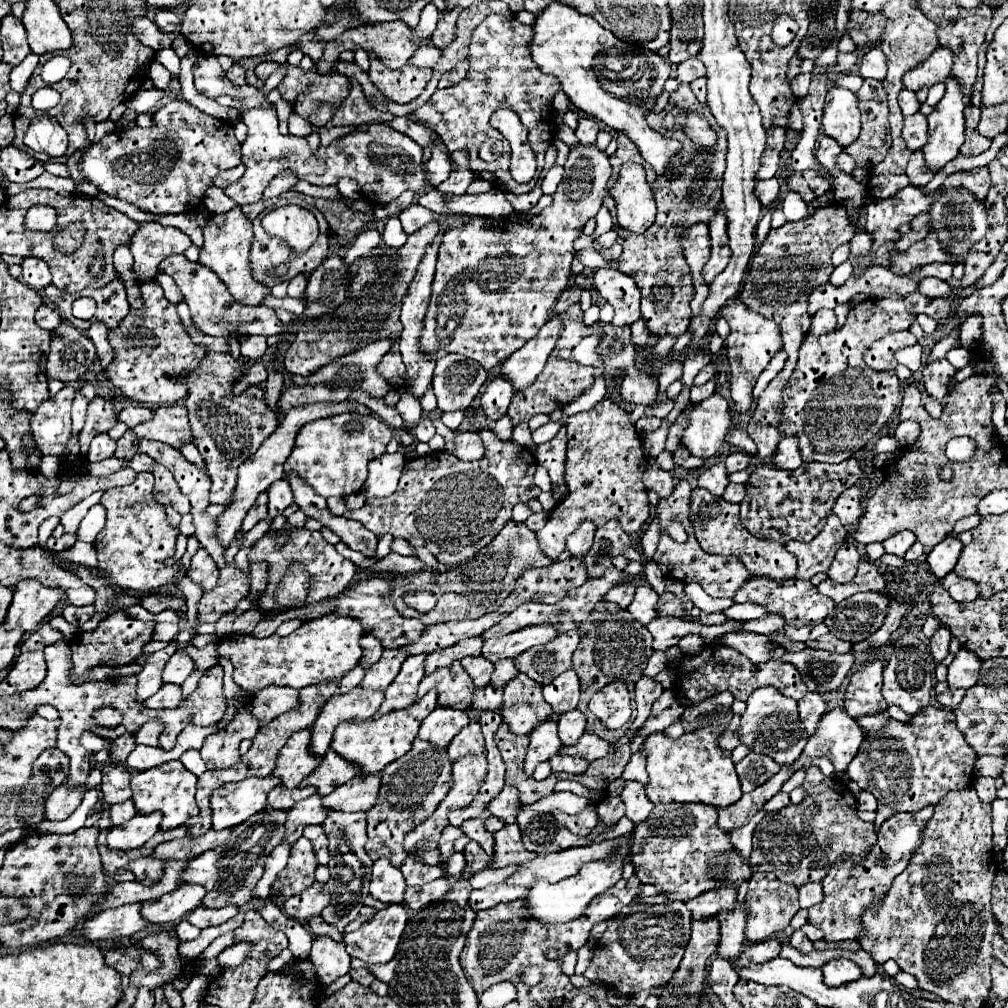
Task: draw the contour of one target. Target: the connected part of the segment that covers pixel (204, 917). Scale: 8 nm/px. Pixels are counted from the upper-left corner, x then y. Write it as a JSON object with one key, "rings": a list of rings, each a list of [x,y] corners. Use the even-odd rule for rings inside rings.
{"rings":[[[226,905],[222,909],[210,909],[210,907],[198,907],[194,913],[188,915],[188,921],[200,929],[210,927],[210,925],[220,925],[228,919],[232,919],[240,911],[238,905]]]}

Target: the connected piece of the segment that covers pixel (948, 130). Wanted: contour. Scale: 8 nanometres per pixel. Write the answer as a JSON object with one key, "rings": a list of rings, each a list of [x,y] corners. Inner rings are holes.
{"rings":[[[946,77],[944,81],[946,93],[934,111],[928,115],[928,145],[922,149],[926,157],[926,165],[932,171],[944,167],[950,159],[958,155],[960,145],[964,143],[964,109],[966,95],[962,93],[962,85],[954,81],[954,77]]]}

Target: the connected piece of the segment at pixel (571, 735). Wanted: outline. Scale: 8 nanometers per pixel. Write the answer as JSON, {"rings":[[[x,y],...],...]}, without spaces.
{"rings":[[[578,709],[566,711],[558,719],[558,737],[566,747],[570,747],[582,737],[584,727],[586,727],[586,717]]]}

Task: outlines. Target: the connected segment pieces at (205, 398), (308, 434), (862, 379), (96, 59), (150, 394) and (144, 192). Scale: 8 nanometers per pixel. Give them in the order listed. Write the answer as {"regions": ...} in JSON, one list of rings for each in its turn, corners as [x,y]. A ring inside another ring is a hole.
{"regions":[[[[216,339],[216,349],[208,351],[208,355],[200,361],[200,367],[182,375],[180,381],[188,385],[188,397],[184,401],[190,417],[190,429],[194,433],[194,443],[202,453],[206,463],[206,471],[212,479],[210,503],[230,503],[232,491],[236,487],[236,471],[244,459],[248,459],[262,441],[274,433],[278,427],[276,413],[266,405],[264,391],[258,387],[248,387],[244,393],[234,395],[236,377],[242,375],[242,367],[238,359],[230,355],[224,341]]],[[[340,413],[330,419],[318,419],[318,421],[312,421],[310,425],[304,425],[298,431],[294,449],[284,463],[284,469],[286,469],[286,475],[302,477],[316,493],[320,493],[326,499],[328,497],[348,497],[352,493],[358,493],[364,487],[366,477],[368,477],[368,463],[386,451],[386,445],[390,439],[392,439],[392,429],[382,419],[374,417],[372,413],[368,413],[368,415]]],[[[892,295],[886,299],[866,299],[860,305],[852,307],[846,323],[822,337],[806,335],[806,341],[800,347],[798,365],[790,377],[790,383],[784,391],[782,405],[782,421],[780,429],[784,435],[796,433],[800,439],[800,455],[804,463],[822,461],[822,463],[840,463],[860,451],[878,431],[886,425],[886,421],[896,411],[896,405],[902,401],[902,385],[895,370],[874,371],[866,363],[862,363],[862,351],[872,345],[876,339],[886,337],[894,329],[908,329],[916,319],[906,307],[902,295]]],[[[138,39],[126,41],[126,49],[118,49],[118,57],[114,57],[114,53],[106,53],[106,47],[98,45],[98,43],[94,45],[94,49],[82,49],[82,45],[78,45],[78,43],[74,43],[70,47],[72,69],[68,71],[68,75],[62,81],[50,85],[52,89],[56,89],[62,95],[62,99],[54,109],[48,111],[68,131],[68,137],[70,137],[68,149],[78,151],[78,149],[90,145],[82,119],[86,115],[90,115],[96,123],[108,119],[110,111],[118,103],[124,103],[128,97],[132,97],[142,87],[142,83],[146,81],[146,69],[148,69],[146,65],[154,59],[154,55],[156,55],[156,51],[152,51],[150,47],[144,47]]],[[[156,281],[138,283],[138,287],[142,293],[142,307],[130,309],[120,325],[110,331],[108,341],[114,349],[114,359],[104,371],[114,387],[132,401],[150,403],[152,407],[168,403],[176,405],[186,397],[186,385],[174,383],[172,377],[198,367],[198,361],[208,349],[190,341],[190,335],[184,331],[174,305],[164,297],[162,287]]],[[[184,99],[160,107],[148,129],[130,127],[94,143],[80,159],[86,181],[150,213],[196,211],[214,177],[240,165],[240,143],[228,121],[210,117]]]]}

